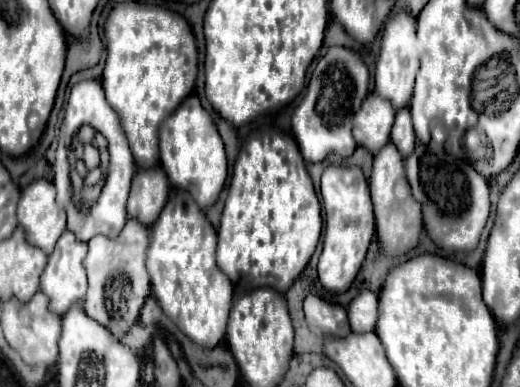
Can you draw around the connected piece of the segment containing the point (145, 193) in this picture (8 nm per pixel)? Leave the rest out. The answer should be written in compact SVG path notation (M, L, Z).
M161 166L137 170L137 174L133 176L133 186L127 202L127 216L139 220L145 226L151 226L163 210L167 194L169 178L165 178Z

